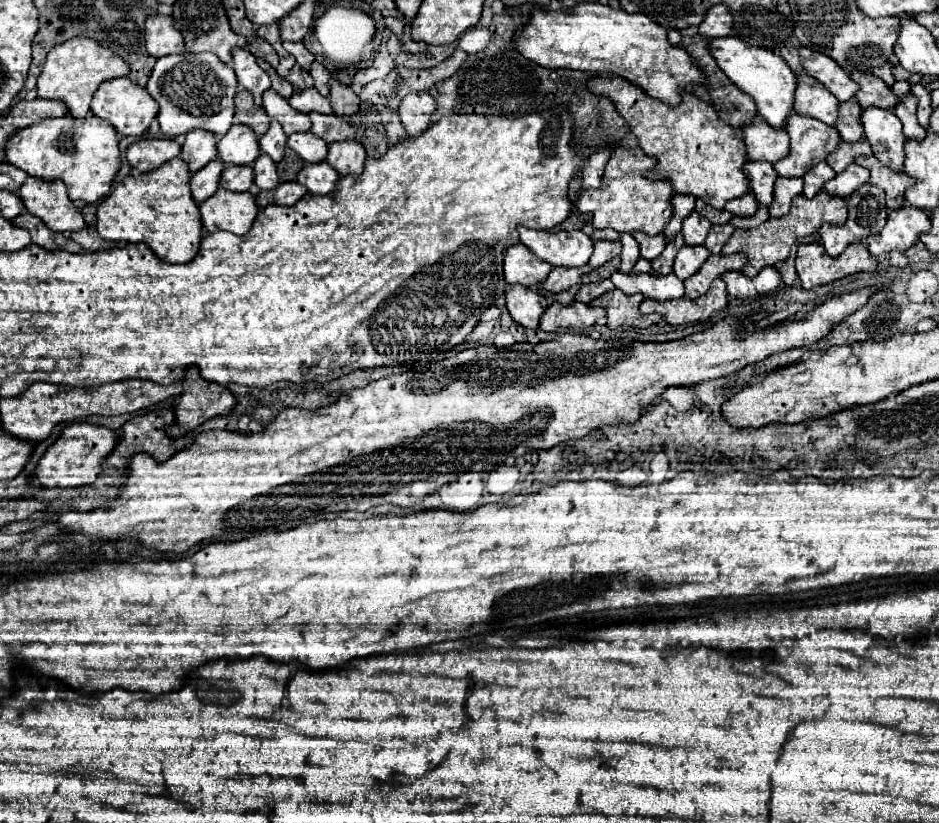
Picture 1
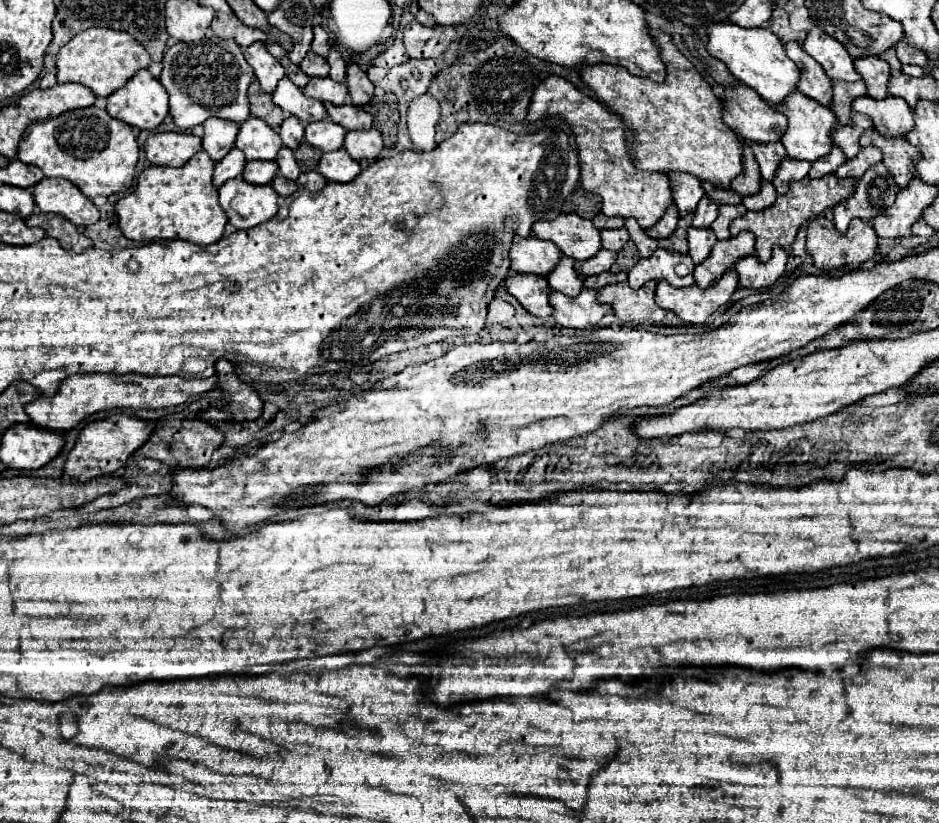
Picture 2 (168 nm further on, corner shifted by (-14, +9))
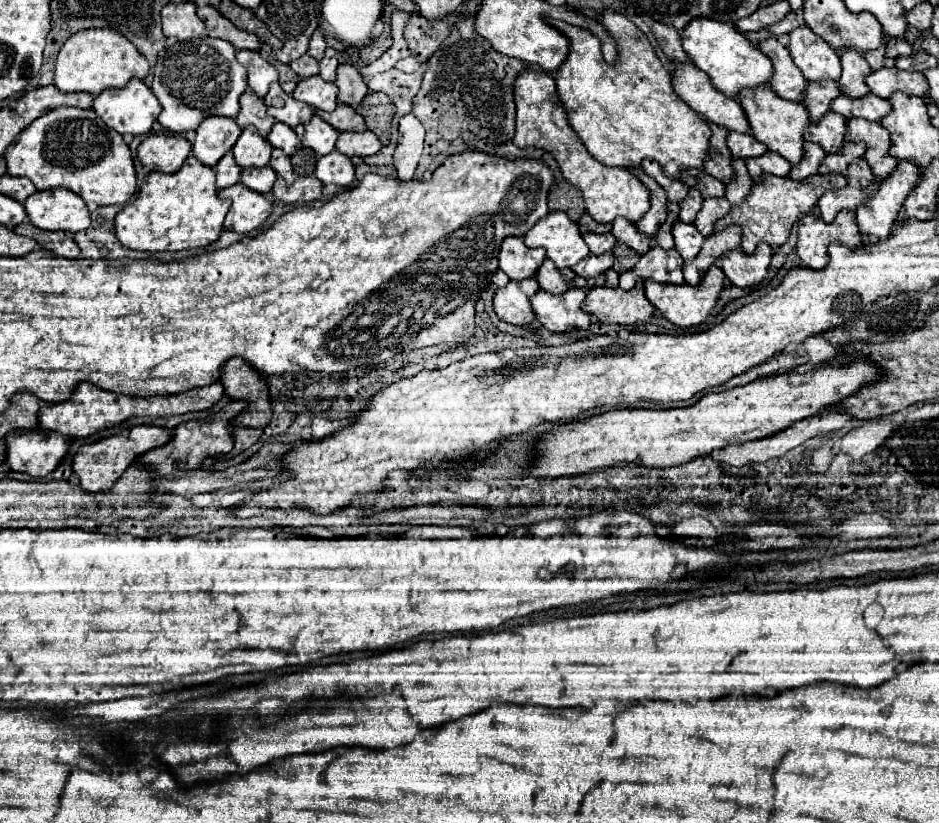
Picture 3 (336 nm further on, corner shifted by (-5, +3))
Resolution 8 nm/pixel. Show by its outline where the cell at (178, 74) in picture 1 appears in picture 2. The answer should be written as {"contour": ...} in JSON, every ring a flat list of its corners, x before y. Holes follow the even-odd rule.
{"contour":[[205,36,199,42,177,42,165,52,163,58,163,72,159,82,169,92,169,114,173,116,173,122,181,130,191,130,197,124,203,124,207,118,217,116,225,120,245,122,249,118,249,102,247,102,247,88,255,80,253,68,247,64,243,56,243,48,231,40,231,38,219,38,219,36]]}

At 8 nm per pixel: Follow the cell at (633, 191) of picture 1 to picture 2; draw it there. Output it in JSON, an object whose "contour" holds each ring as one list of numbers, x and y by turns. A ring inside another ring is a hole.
{"contour":[[551,76,551,78,545,78,535,90,525,124,537,122,545,116,559,116,571,126,571,132,575,134,577,152,579,152,581,186,587,192,601,196,601,208,605,216,635,218,641,224,641,228,649,228,661,218,661,214,673,202,669,178,667,174,643,172,633,166,627,154,627,144,625,144,629,130,617,114,609,112,595,98,575,88,569,80,561,76]]}

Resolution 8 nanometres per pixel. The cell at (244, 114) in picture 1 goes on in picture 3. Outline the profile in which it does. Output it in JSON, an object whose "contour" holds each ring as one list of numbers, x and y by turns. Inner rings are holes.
{"contour":[[246,90,242,96,240,96,240,112,236,116,236,122,240,128,246,128,246,126,256,126,260,136,268,136,274,120,272,116,268,116,266,112,266,104,262,98,258,98,252,90]]}

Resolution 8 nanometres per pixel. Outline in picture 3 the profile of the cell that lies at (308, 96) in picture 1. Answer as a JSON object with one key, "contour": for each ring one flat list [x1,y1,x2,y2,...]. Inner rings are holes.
{"contour":[[320,76,304,78,298,82,296,90,292,92,294,100,310,104,314,110,324,110,324,112,334,112,338,106,338,90,334,82,324,82]]}

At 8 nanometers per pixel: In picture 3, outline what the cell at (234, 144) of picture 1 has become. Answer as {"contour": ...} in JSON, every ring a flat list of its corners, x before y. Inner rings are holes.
{"contour":[[248,126,242,130,238,142,232,148,232,154,236,162,242,168,252,168,252,166,266,166,272,154,272,146,268,144,266,138,258,134,256,128]]}

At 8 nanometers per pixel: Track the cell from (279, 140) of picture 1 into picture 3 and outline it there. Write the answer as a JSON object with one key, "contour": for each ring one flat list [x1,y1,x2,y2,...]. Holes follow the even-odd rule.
{"contour":[[276,122,276,124,272,126,272,132,268,134,268,142,270,142,274,148,284,150,288,156,292,156,292,154,298,150,298,146,300,146,300,140,298,140,296,132,294,132,290,126,282,124,282,122]]}

